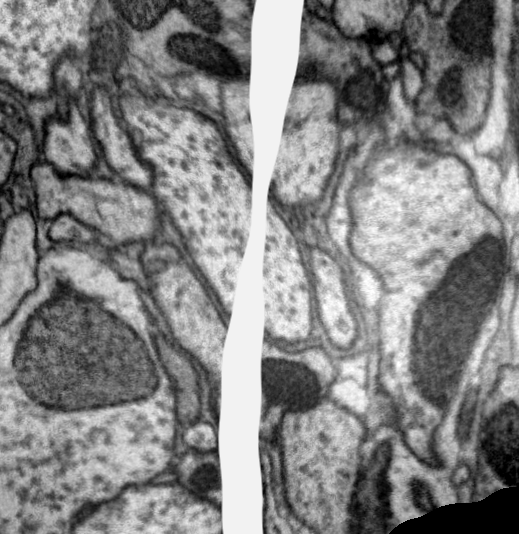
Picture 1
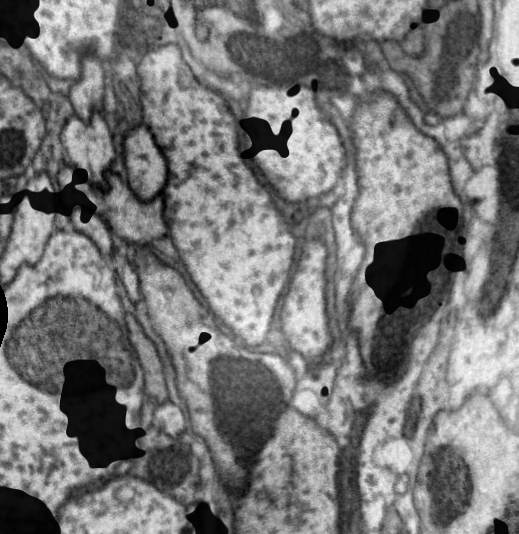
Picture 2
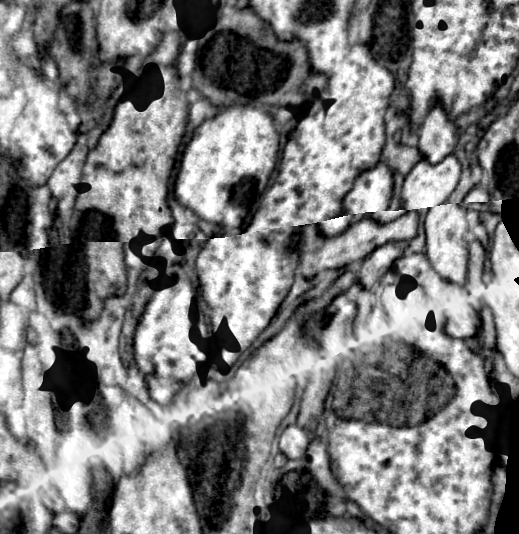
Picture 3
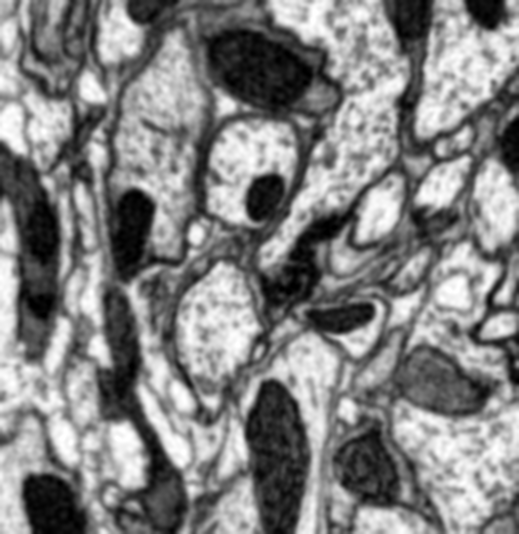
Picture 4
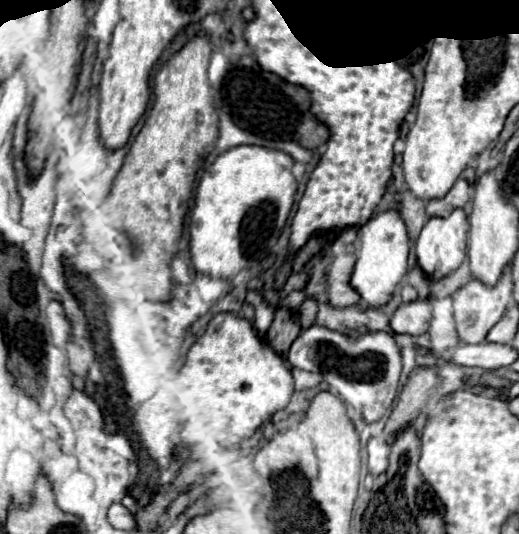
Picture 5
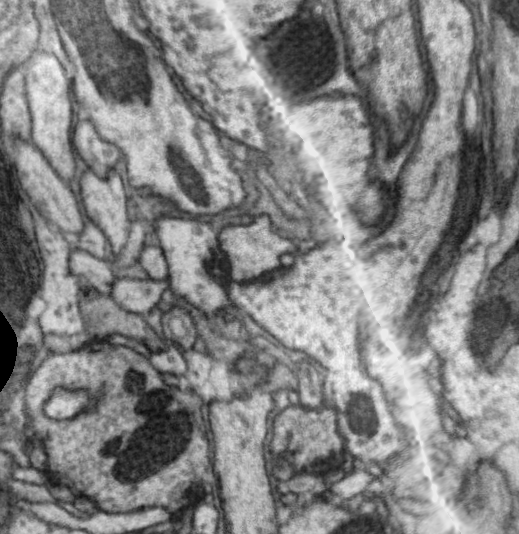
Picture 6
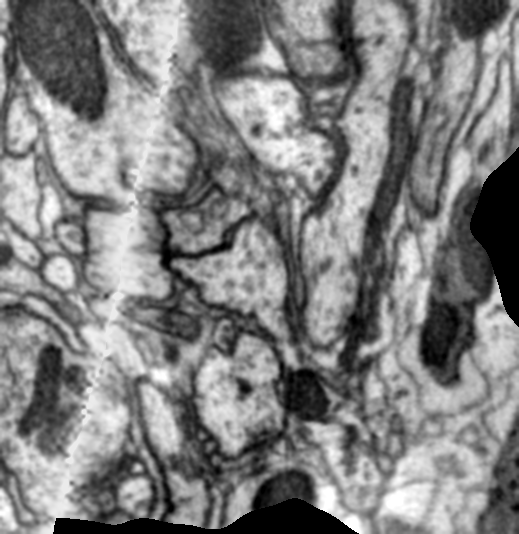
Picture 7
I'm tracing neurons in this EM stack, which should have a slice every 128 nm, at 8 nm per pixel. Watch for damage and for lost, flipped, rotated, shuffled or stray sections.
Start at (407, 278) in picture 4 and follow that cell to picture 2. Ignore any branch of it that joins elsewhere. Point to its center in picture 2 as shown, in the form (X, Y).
(94, 227)

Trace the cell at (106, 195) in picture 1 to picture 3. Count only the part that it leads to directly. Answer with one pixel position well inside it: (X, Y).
(316, 253)

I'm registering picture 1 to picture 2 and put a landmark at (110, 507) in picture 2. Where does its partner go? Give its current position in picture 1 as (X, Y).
(127, 526)

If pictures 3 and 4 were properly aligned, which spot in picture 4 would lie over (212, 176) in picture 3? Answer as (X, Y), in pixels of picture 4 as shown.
(242, 181)

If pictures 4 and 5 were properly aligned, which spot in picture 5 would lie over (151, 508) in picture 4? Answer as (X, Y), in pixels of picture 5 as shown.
(142, 511)

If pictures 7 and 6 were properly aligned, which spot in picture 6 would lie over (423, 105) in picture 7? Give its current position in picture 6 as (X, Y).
(485, 136)

